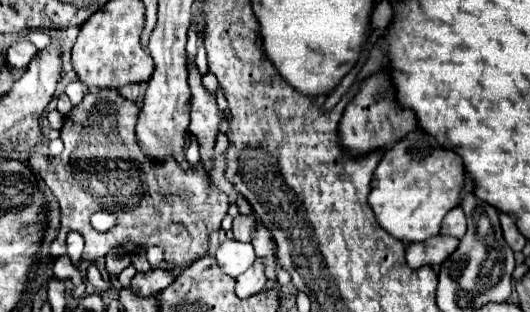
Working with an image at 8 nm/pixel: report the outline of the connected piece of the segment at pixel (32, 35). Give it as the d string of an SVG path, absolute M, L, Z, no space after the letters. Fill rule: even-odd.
M28 32L24 38L26 38L28 42L34 42L34 46L36 46L38 50L46 48L48 42L50 42L50 36L48 36L46 32Z

